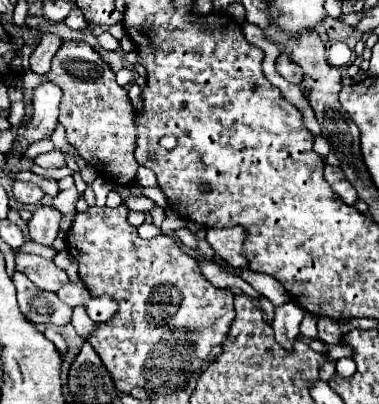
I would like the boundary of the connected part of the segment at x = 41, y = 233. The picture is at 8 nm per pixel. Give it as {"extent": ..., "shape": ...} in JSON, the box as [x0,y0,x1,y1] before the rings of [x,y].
{"extent":[27,205,61,245],"shape":[[[39,205],[33,209],[33,215],[27,221],[27,227],[33,241],[41,245],[51,245],[53,239],[57,237],[59,223],[61,223],[59,209],[55,209],[53,205]]]}

